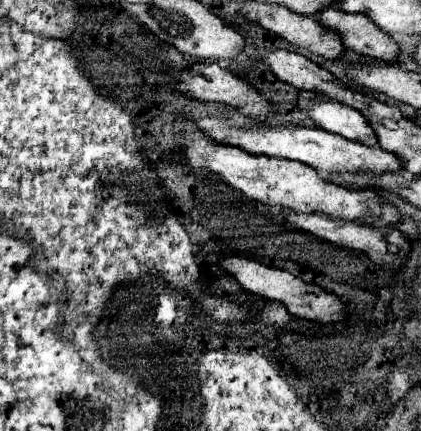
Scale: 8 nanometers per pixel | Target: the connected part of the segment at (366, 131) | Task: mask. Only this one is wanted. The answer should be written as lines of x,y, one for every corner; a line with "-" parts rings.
315,101
309,109
309,117
315,121
315,125
329,133
337,133
363,145
377,145
377,135
365,115
357,109
341,105
339,101

